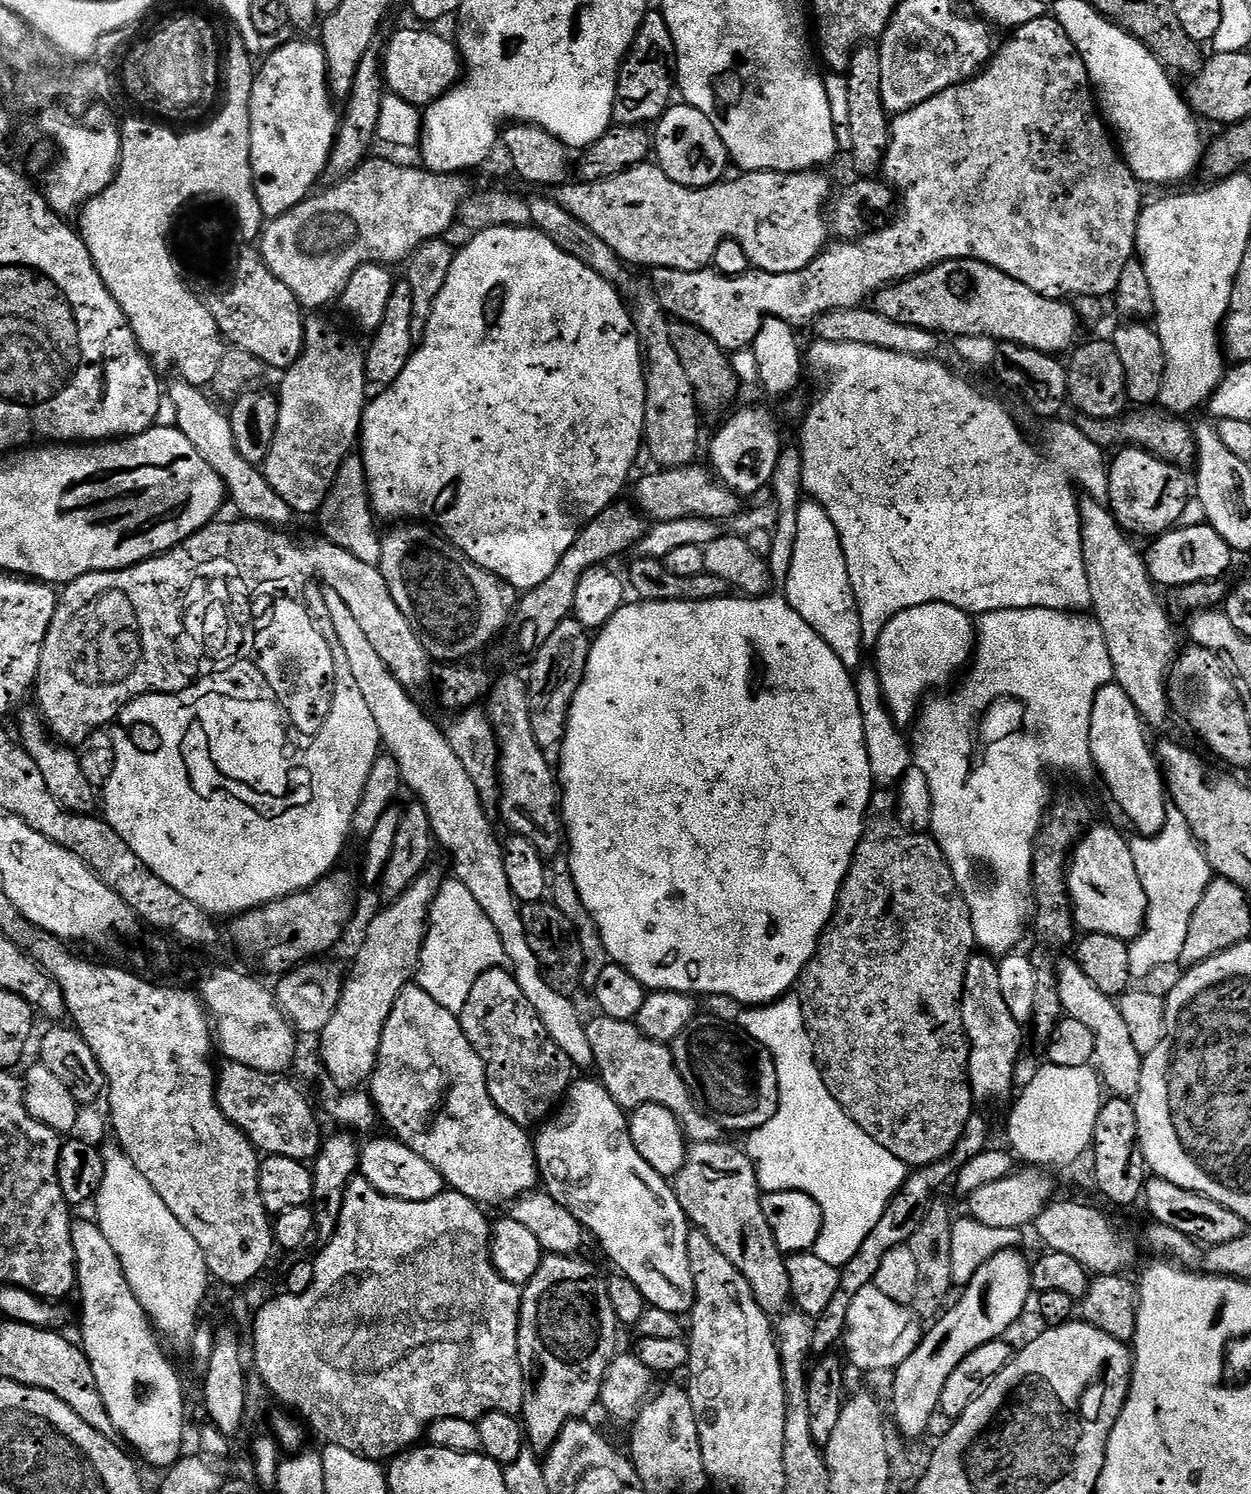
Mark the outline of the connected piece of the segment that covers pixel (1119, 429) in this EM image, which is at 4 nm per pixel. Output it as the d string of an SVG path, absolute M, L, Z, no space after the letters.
M1144 406L1139 410L1129 411L1123 416L1117 416L1114 420L1099 420L1085 416L1078 425L1082 434L1090 438L1091 442L1097 443L1102 449L1119 450L1125 446L1144 448L1147 452L1169 460L1177 468L1188 470L1197 463L1198 457L1193 425L1191 423L1188 425L1184 420L1187 419L1171 412L1165 412L1163 407Z

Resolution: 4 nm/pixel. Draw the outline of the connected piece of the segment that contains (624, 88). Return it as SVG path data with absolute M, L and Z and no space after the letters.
M649 10L642 26L638 26L638 34L620 66L612 119L617 125L626 128L655 125L673 103L672 92L674 96L677 88L676 47L670 34L670 26L666 26L663 11Z

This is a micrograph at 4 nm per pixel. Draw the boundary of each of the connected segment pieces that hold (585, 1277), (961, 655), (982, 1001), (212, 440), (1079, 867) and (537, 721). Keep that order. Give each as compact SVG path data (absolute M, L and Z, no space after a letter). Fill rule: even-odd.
M545 1255L544 1261L538 1266L538 1274L534 1274L534 1278L529 1284L523 1285L522 1295L520 1297L520 1325L518 1326L518 1362L522 1366L522 1374L524 1375L524 1410L522 1413L522 1423L524 1425L524 1434L527 1443L531 1445L537 1453L547 1453L549 1448L554 1446L554 1442L558 1438L558 1434L562 1434L571 1420L579 1420L587 1417L588 1411L592 1407L600 1404L600 1387L604 1381L606 1370L612 1364L612 1359L618 1355L616 1348L616 1331L618 1325L616 1315L614 1314L614 1306L610 1306L610 1294L608 1293L607 1283L596 1273L596 1268L586 1261L580 1260L579 1255L574 1256L553 1256Z
M924 603L922 606L904 610L884 625L883 632L876 643L876 673L880 689L888 710L897 725L905 726L917 717L920 698L930 689L948 683L963 667L969 665L976 645L976 624L971 615L961 608L948 603Z
M973 954L966 966L964 997L960 1009L968 1035L968 1046L972 1050L968 1080L972 1083L972 1095L977 1101L1000 1100L1003 1096L1013 1095L1016 1063L1020 1060L1020 1047L1024 1044L1025 1029L1006 1006L1001 981L998 979L999 970L999 963L988 954Z
M176 382L172 389L167 389L166 396L172 399L172 408L176 411L175 427L180 429L186 438L210 462L210 466L222 478L224 490L230 504L237 508L239 515L246 520L257 520L260 524L266 524L281 530L287 529L288 523L294 519L292 507L270 486L270 482L264 477L263 471L257 465L246 462L242 454L238 454L238 446L234 446L234 430L231 419L224 416L215 408L217 405L210 399L209 393L201 390L197 385ZM206 392L206 393L204 393Z
M1093 827L1076 845L1068 865L1068 889L1072 899L1072 915L1075 916L1076 928L1081 933L1110 934L1119 940L1131 942L1144 929L1144 920L1148 917L1146 890L1142 890L1142 882L1134 866L1129 837L1124 837L1118 829Z
M569 618L555 628L554 634L550 634L536 655L531 657L532 669L526 675L530 730L534 730L534 742L538 742L540 748L556 750L564 743L568 729L568 711L586 674L592 642L589 629L584 628L582 622Z

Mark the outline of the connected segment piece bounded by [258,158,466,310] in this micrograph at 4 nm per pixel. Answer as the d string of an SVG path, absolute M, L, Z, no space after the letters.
M369 158L349 176L343 177L333 188L309 195L286 214L269 219L258 241L258 251L274 278L282 278L286 286L308 310L320 310L323 304L341 295L351 275L367 264L393 266L407 261L408 257L427 240L439 240L444 231L457 223L460 207L465 202L466 191L456 174L430 172L423 166L407 168L392 160Z

